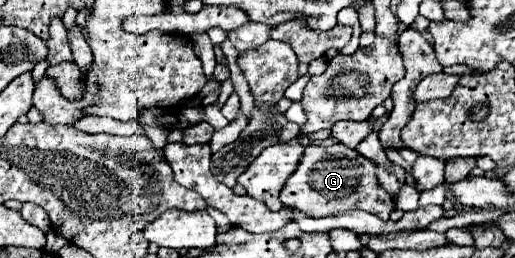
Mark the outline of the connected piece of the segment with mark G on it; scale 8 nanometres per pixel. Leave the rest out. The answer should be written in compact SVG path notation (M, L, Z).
M363 156L353 160L301 160L297 170L287 180L285 188L281 190L281 202L285 208L301 210L311 218L323 218L327 214L341 214L345 210L365 210L381 220L389 220L391 210L395 208L395 200L389 192L381 190L375 178L375 164Z

